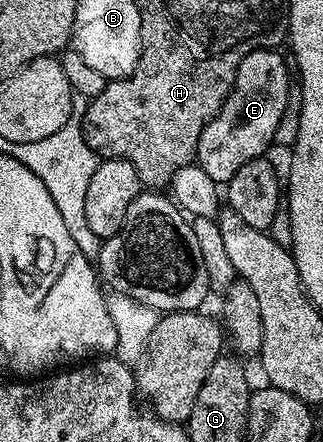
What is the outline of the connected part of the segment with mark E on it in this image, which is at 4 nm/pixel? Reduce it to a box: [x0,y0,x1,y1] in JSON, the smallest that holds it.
[196,48,292,184]

